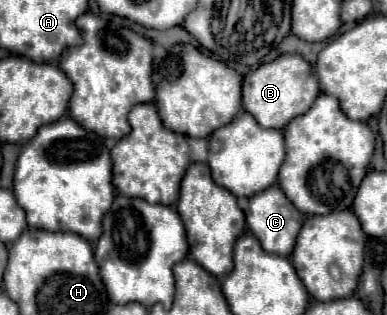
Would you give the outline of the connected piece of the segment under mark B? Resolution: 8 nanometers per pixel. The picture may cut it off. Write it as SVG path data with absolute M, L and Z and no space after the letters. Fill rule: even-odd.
M282 54L276 60L262 64L260 68L246 74L242 92L244 92L244 98L242 98L244 110L250 112L262 128L280 130L294 116L300 116L310 108L310 104L320 94L320 86L318 86L318 76L314 68L300 54Z

